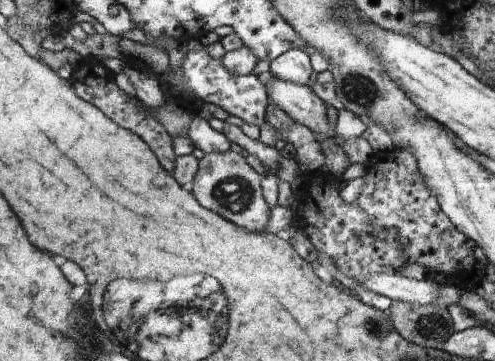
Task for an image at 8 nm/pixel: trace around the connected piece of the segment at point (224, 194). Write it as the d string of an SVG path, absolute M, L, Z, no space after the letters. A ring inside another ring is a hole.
M232 150L212 152L199 160L199 166L198 173L192 180L192 192L194 196L198 196L198 200L202 200L204 208L210 208L220 216L226 216L226 220L248 232L265 231L271 208L265 196L262 196L262 176L254 168L250 168L250 164L244 160L244 154Z

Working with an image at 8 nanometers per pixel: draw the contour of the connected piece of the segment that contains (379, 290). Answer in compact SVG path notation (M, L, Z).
M374 274L368 280L359 282L364 289L388 297L392 301L405 301L411 304L434 304L440 296L443 285L426 278L415 280L401 274Z

